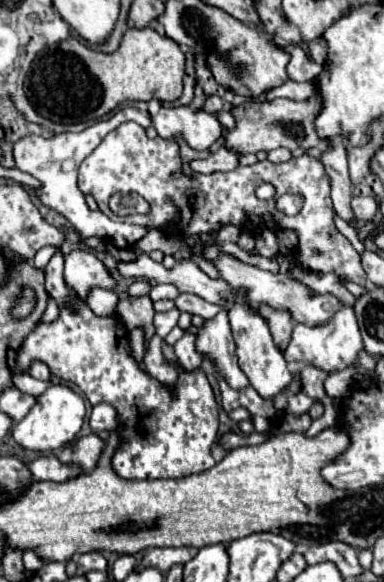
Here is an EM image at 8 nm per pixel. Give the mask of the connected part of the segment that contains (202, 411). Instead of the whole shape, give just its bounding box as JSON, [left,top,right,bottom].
[18,253,218,479]

